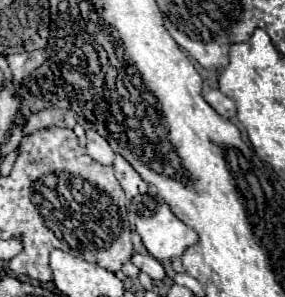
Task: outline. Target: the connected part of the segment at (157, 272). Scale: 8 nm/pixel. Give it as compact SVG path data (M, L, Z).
M134 253L134 255L132 255L132 263L134 263L136 267L140 267L144 273L148 273L148 275L150 275L152 279L156 279L156 281L160 281L160 279L166 277L164 267L162 267L160 261L154 259L152 255L140 255L140 253Z

